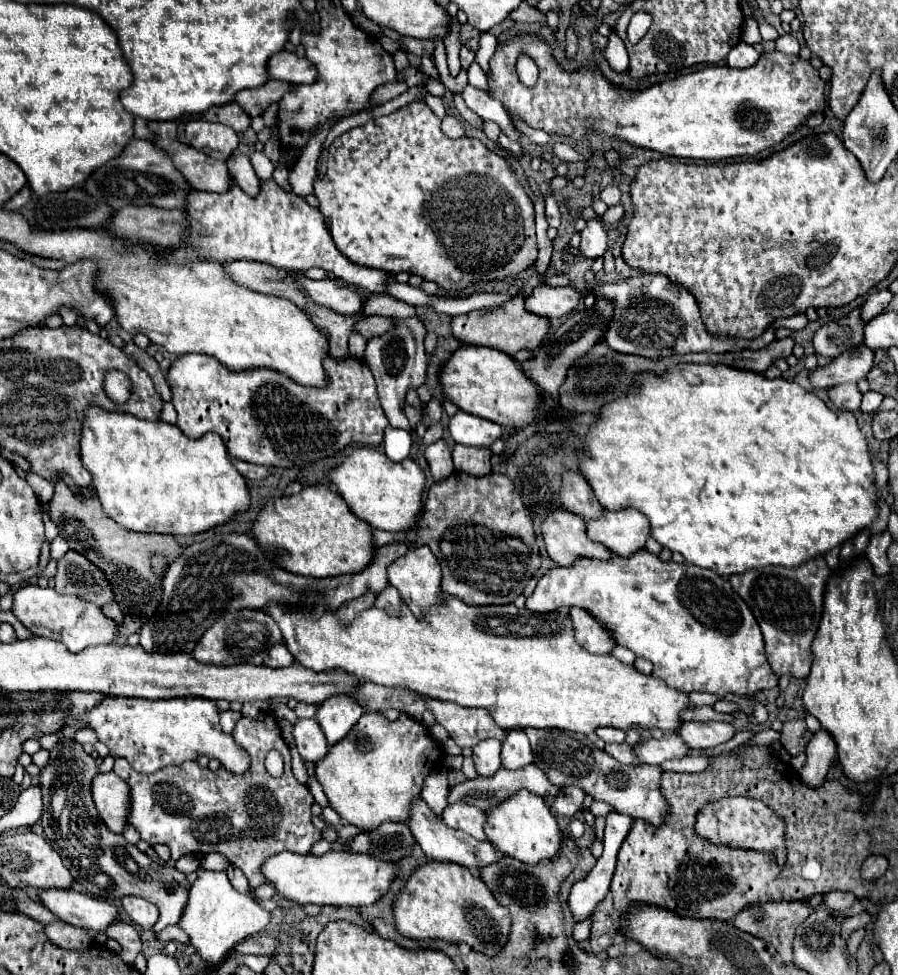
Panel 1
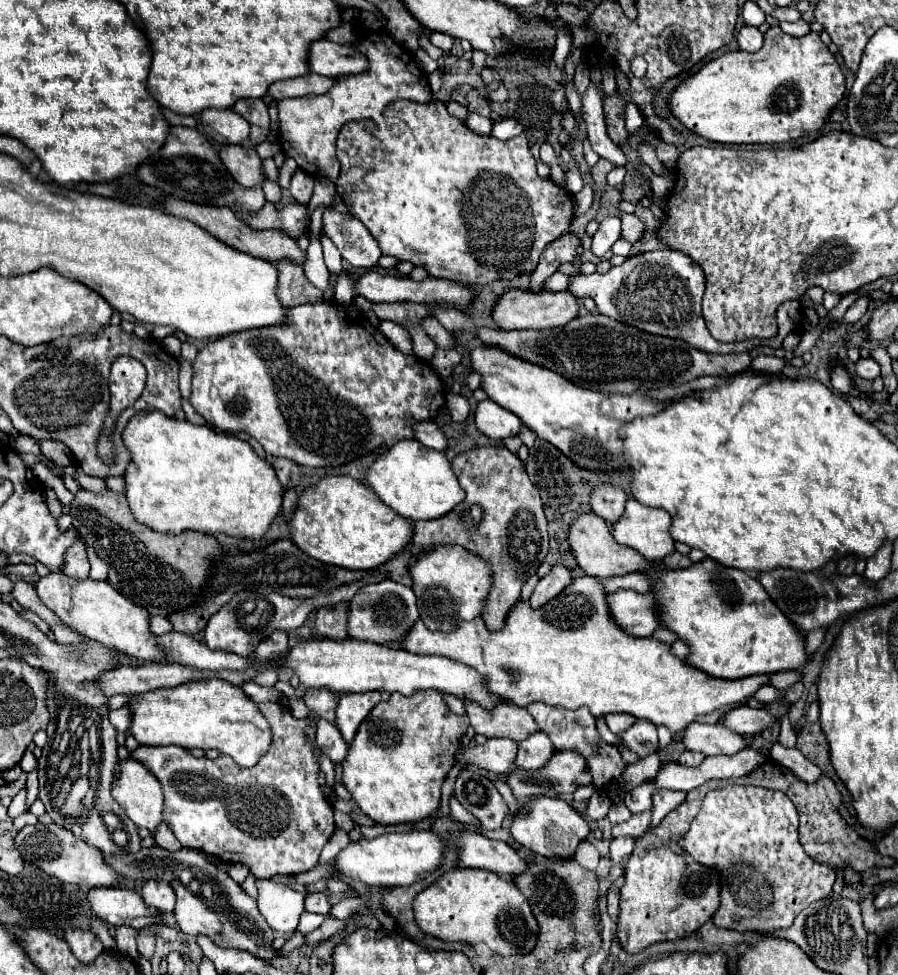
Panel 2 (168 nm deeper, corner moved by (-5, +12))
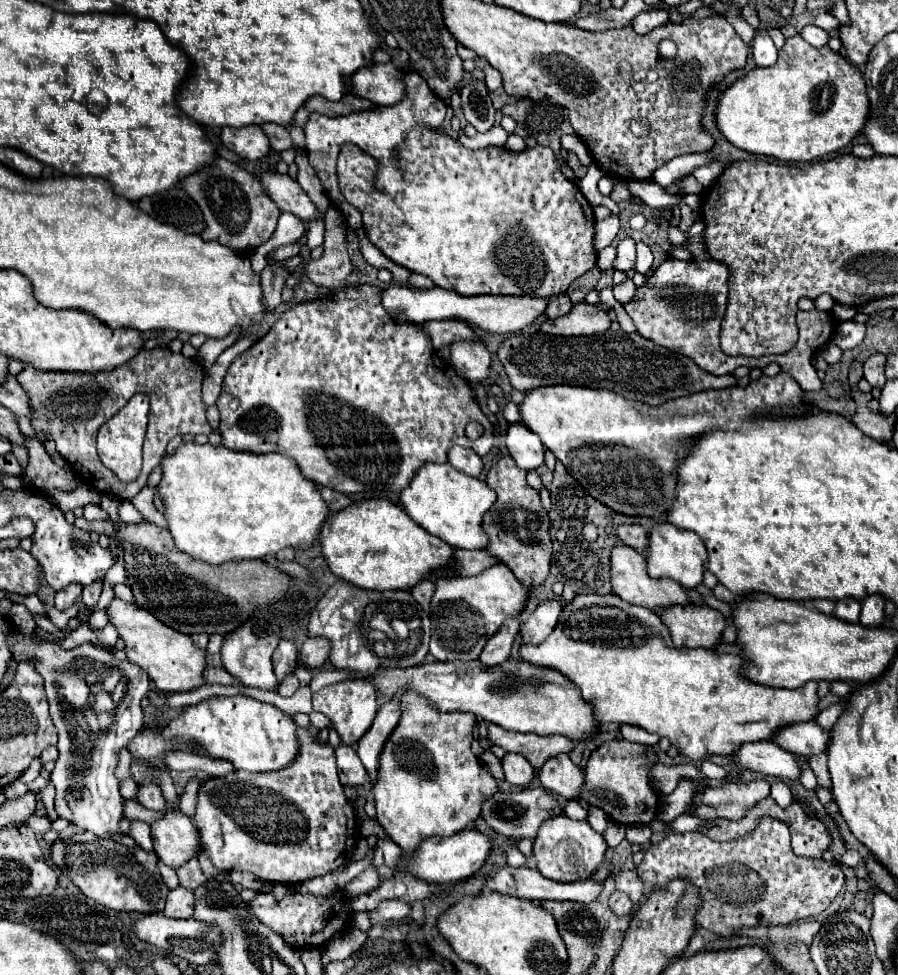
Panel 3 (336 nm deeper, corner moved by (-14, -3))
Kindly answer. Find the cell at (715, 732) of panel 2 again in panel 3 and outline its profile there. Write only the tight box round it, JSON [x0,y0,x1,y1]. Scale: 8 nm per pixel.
[730,740,802,780]

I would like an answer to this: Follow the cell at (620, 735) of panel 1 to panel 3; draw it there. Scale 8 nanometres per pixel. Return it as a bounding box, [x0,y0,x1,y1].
[620,724,660,746]

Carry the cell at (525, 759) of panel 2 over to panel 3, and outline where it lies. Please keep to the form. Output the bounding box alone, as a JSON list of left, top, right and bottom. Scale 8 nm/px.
[538,754,584,800]

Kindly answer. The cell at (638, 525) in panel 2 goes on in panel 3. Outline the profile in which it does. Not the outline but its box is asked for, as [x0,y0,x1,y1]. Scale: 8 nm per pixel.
[648,524,706,588]

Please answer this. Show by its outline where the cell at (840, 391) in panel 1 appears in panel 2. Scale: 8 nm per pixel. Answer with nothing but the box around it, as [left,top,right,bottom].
[855,359,879,381]

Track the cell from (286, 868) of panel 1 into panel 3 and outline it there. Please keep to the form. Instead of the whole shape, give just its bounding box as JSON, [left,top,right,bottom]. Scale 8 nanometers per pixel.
[400,828,492,884]

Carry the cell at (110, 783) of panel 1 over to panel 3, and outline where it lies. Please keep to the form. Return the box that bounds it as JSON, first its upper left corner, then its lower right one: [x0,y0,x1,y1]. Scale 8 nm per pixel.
[152,808,200,870]

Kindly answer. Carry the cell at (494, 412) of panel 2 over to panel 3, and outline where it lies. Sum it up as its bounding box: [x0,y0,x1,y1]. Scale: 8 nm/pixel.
[506,424,546,470]

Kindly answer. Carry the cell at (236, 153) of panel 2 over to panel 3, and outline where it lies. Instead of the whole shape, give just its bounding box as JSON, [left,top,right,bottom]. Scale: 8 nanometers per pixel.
[260,172,322,222]

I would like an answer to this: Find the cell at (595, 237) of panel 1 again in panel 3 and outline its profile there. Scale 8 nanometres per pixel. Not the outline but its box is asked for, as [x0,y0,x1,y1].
[616,238,636,272]

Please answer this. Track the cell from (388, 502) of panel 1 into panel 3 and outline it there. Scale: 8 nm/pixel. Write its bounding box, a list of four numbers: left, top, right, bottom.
[400,464,496,550]

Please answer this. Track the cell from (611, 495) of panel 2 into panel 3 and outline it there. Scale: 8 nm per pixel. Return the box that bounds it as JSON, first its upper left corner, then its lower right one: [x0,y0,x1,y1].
[618,524,648,552]

